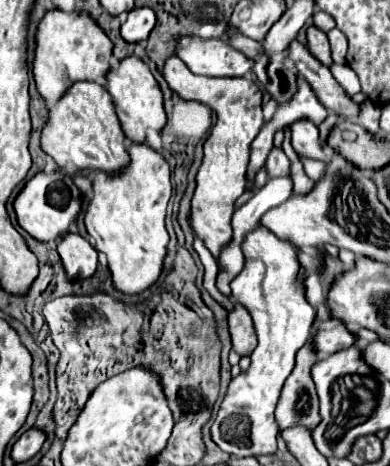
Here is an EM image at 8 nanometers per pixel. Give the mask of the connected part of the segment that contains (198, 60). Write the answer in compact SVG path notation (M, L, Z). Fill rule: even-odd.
M192 37L190 45L176 49L176 57L180 57L192 73L208 75L208 77L244 77L252 69L252 61L244 57L244 53L236 51L234 47L228 47L224 39Z

